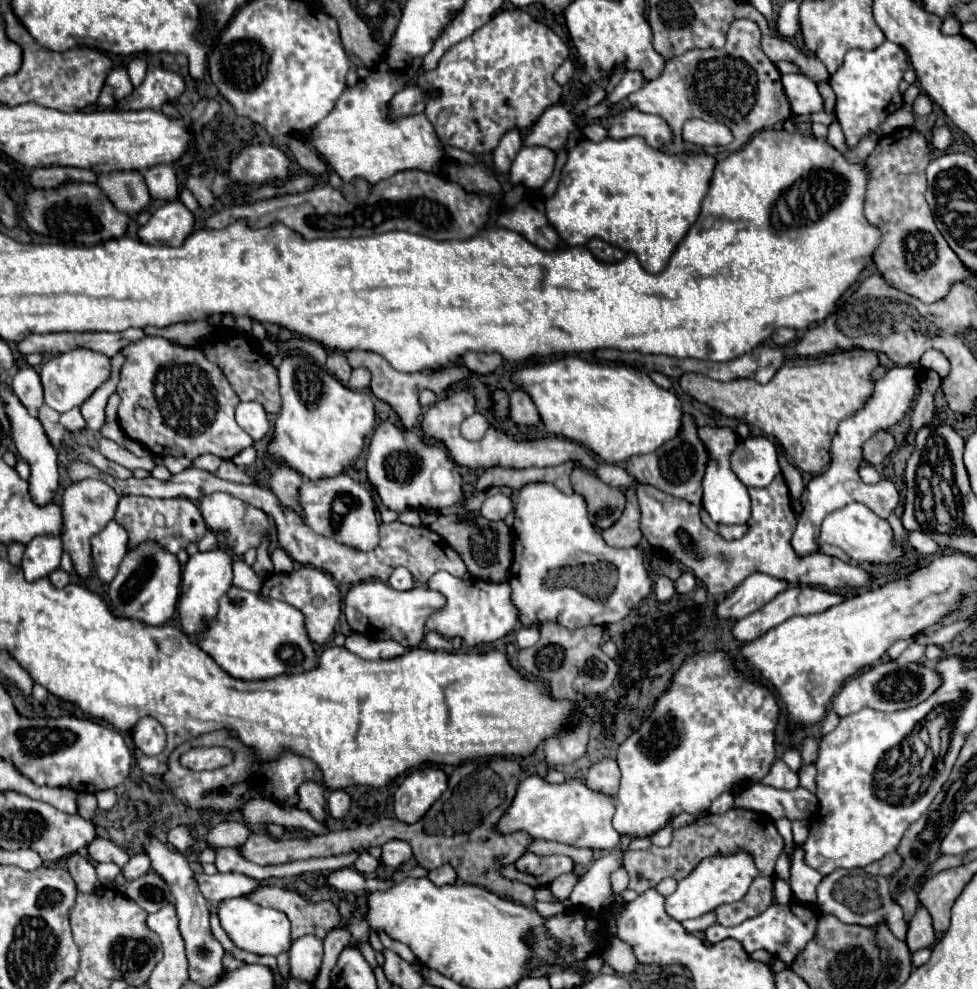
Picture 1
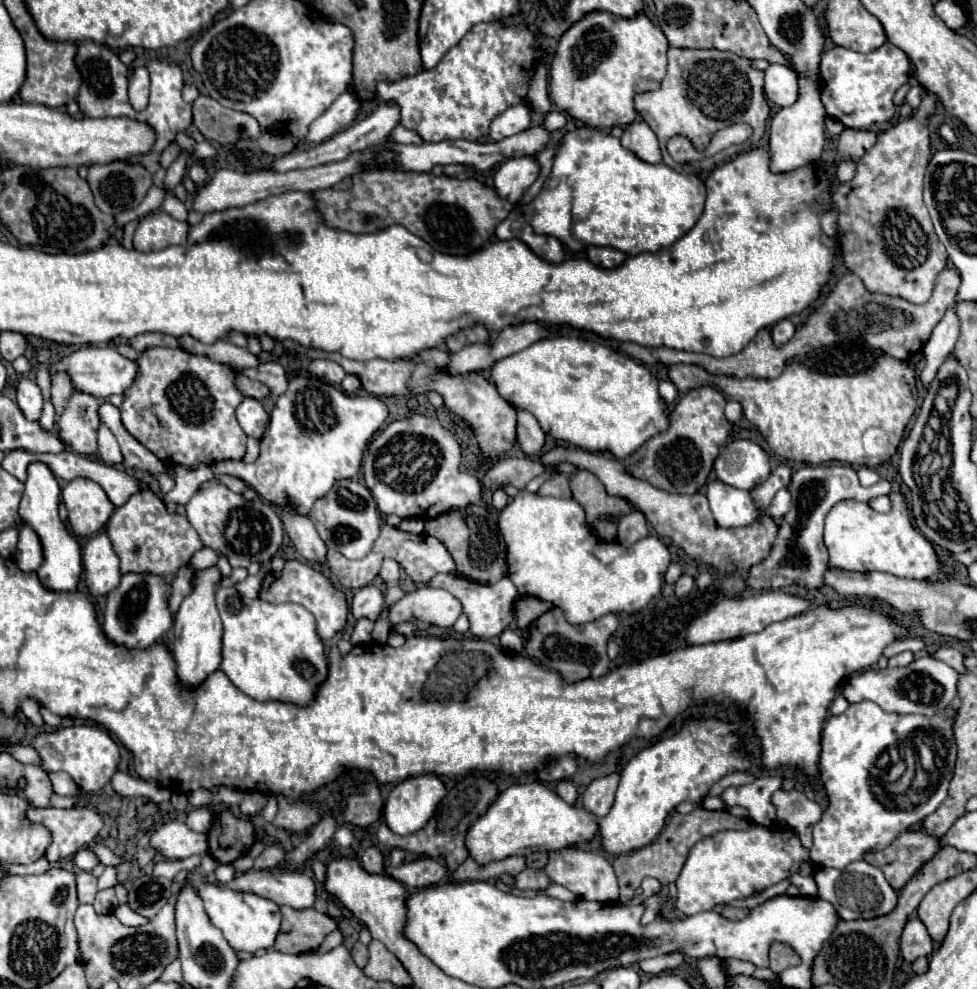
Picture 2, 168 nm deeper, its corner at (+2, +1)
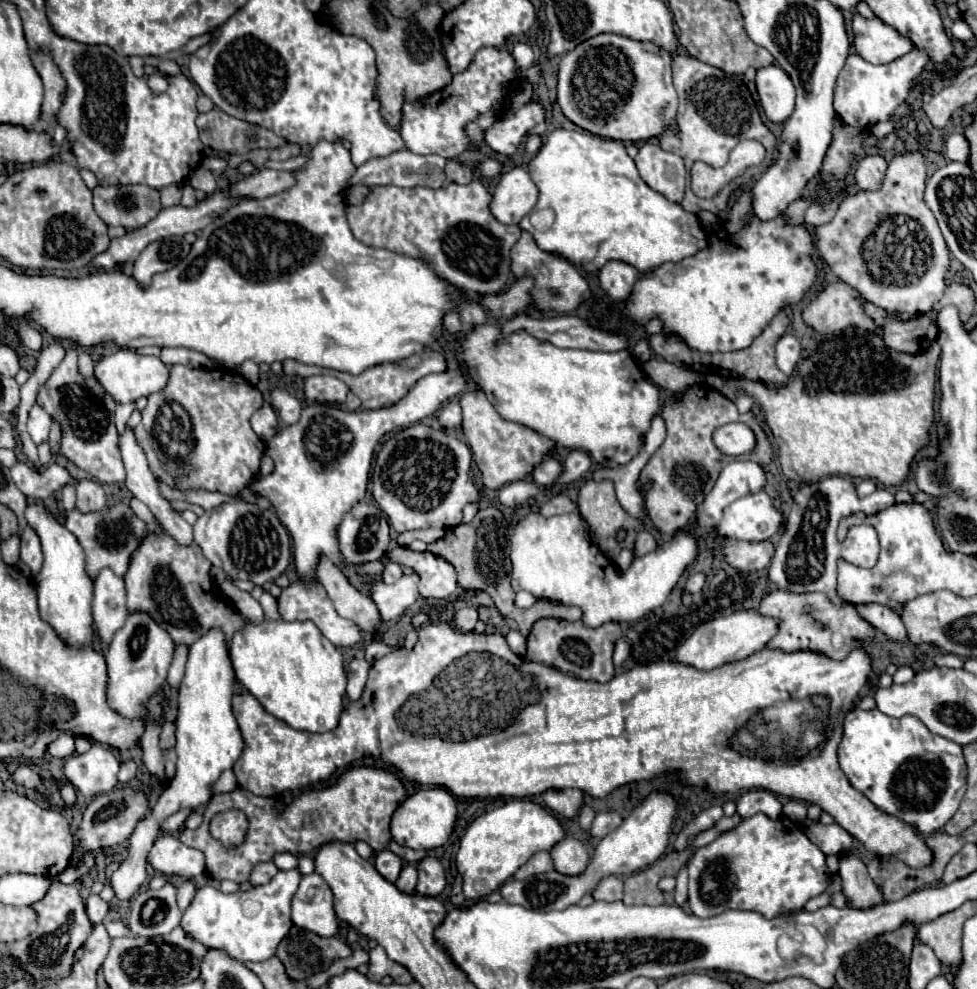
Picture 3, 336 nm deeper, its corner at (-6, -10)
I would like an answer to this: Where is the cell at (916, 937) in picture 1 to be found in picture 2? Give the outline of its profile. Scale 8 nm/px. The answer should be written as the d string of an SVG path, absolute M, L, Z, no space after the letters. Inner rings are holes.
M909 919L901 935L901 955L907 963L913 963L917 957L927 957L933 951L933 941L919 919Z

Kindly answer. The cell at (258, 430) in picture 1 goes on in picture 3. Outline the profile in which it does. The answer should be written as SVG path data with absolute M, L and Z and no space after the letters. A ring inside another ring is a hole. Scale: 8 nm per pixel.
M271 404L261 406L253 416L251 416L251 428L261 440L269 440L277 432L277 414L271 408Z

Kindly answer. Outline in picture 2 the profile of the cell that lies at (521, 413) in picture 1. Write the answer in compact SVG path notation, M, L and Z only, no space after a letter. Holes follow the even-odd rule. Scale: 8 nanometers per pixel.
M517 409L517 441L523 453L529 457L539 457L545 445L545 433L539 427L537 419L521 409Z

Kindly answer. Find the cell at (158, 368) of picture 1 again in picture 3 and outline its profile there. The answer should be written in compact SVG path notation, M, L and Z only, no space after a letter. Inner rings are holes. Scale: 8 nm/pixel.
M175 364L169 368L169 380L167 380L167 386L155 394L151 394L147 398L147 406L145 410L141 412L143 418L141 418L141 424L133 430L135 432L135 438L137 438L137 444L145 450L145 456L149 460L149 468L151 472L163 480L165 484L169 486L175 486L175 488L203 488L203 490L211 490L211 492L223 492L223 494L239 494L259 472L259 460L261 460L261 454L263 454L263 440L251 430L249 426L249 418L255 410L261 408L263 404L263 396L261 392L251 386L241 374L235 374L233 372L233 384L227 384L225 380L229 378L225 372L231 372L231 370L225 370L225 368L189 368L189 366L183 366L183 364ZM165 404L179 404L187 416L189 416L189 422L191 422L191 442L193 442L193 448L183 456L183 458L169 458L165 456L165 450L161 448L159 444L159 436L157 436L157 428L159 428L159 416L161 416L161 408Z

